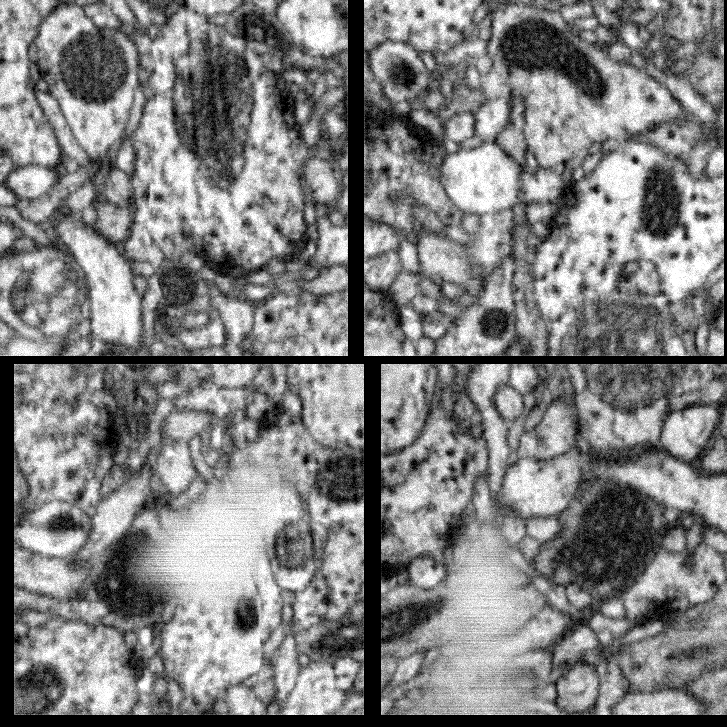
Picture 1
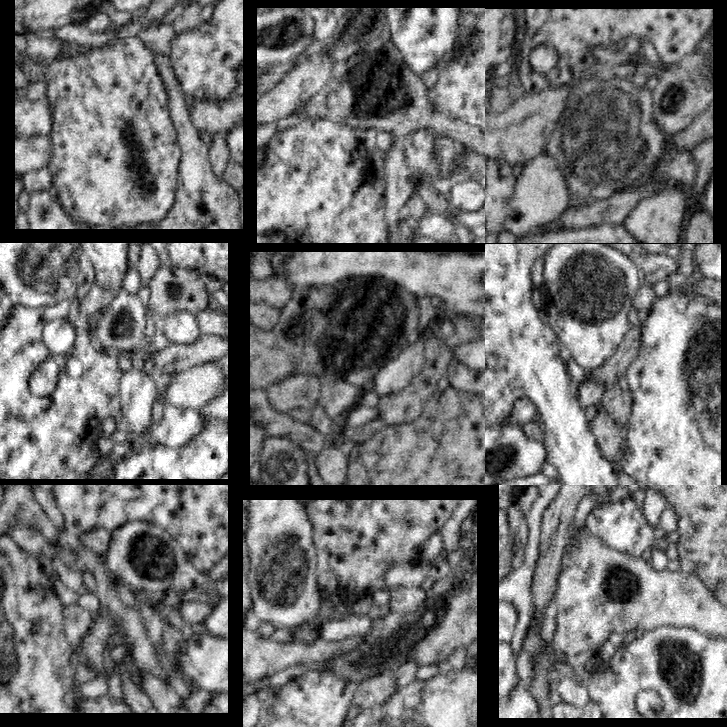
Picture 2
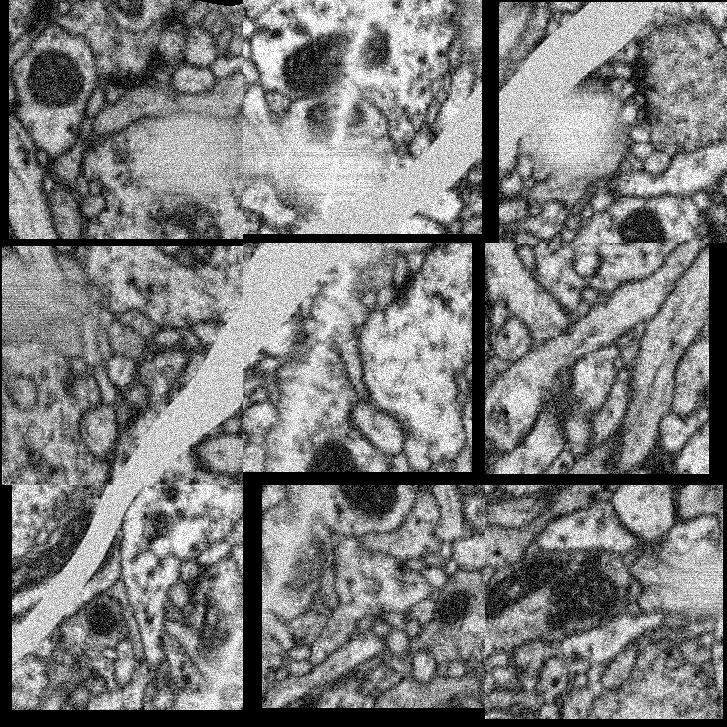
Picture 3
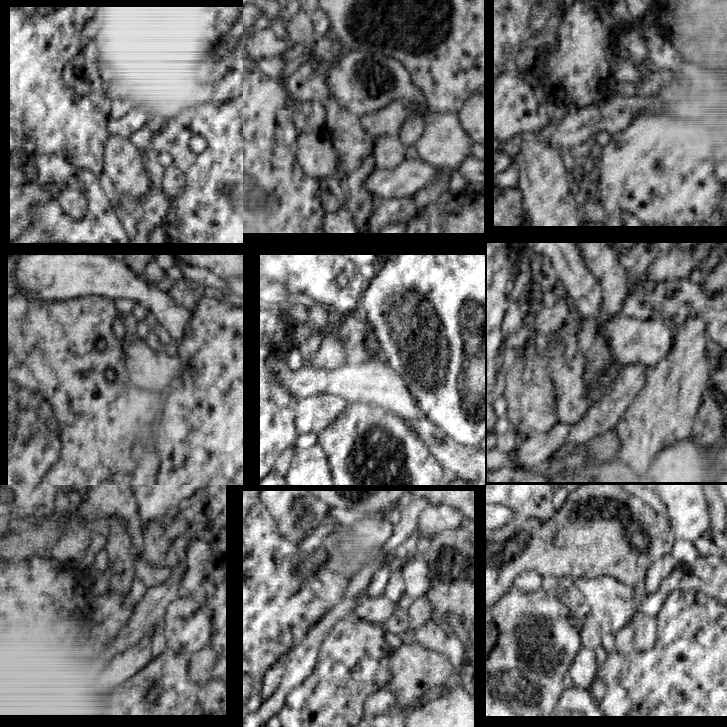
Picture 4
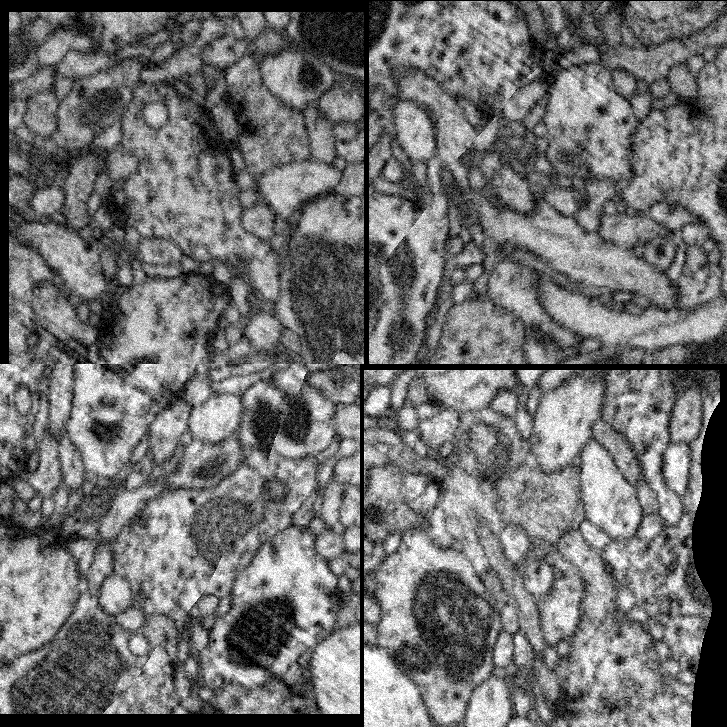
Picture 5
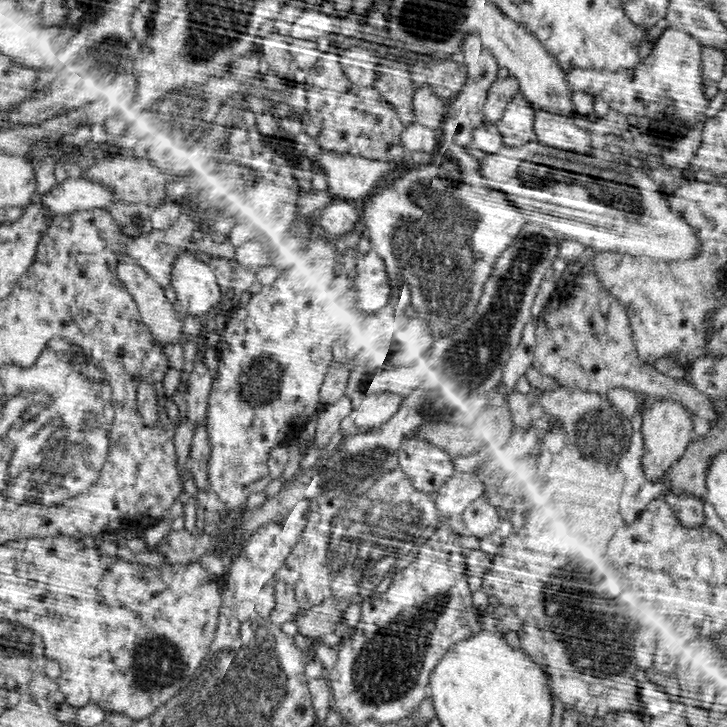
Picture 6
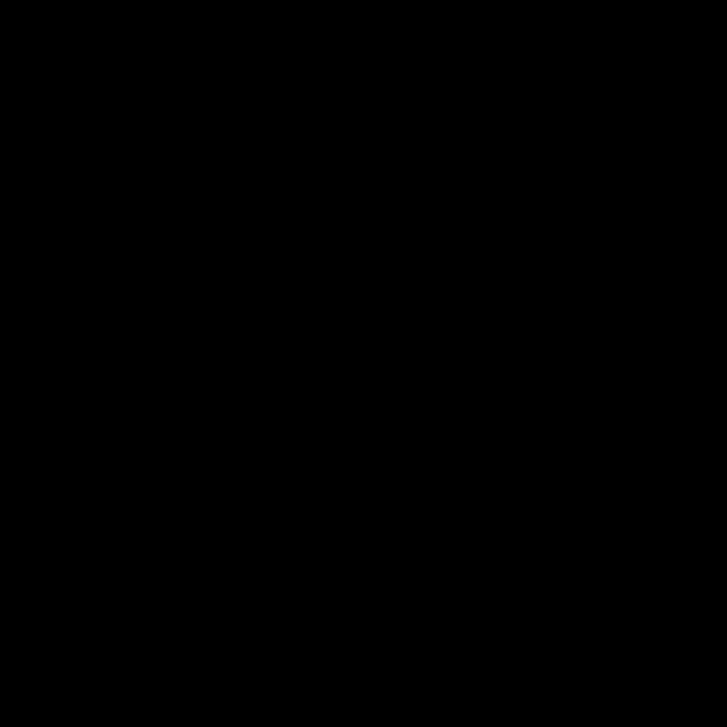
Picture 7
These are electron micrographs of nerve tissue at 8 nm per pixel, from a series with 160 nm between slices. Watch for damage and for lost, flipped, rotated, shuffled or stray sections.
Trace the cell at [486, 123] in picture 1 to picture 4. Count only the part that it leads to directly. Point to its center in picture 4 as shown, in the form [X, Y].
[445, 144]

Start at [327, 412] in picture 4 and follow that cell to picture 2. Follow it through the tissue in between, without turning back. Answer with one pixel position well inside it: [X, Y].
[26, 154]

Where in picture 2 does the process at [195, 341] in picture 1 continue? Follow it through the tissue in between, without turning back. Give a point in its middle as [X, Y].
[182, 328]

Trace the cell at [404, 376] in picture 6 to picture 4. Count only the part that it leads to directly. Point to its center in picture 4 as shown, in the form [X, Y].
[469, 463]

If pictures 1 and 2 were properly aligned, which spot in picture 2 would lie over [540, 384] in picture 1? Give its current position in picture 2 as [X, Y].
[511, 169]

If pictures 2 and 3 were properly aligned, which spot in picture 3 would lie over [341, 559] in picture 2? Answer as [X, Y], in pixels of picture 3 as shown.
[350, 580]

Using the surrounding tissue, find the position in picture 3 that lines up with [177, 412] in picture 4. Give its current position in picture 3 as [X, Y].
[122, 456]

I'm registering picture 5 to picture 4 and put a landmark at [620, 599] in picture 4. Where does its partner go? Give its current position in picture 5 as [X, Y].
[537, 585]

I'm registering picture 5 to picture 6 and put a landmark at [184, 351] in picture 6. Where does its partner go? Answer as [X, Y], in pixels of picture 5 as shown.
[70, 334]

